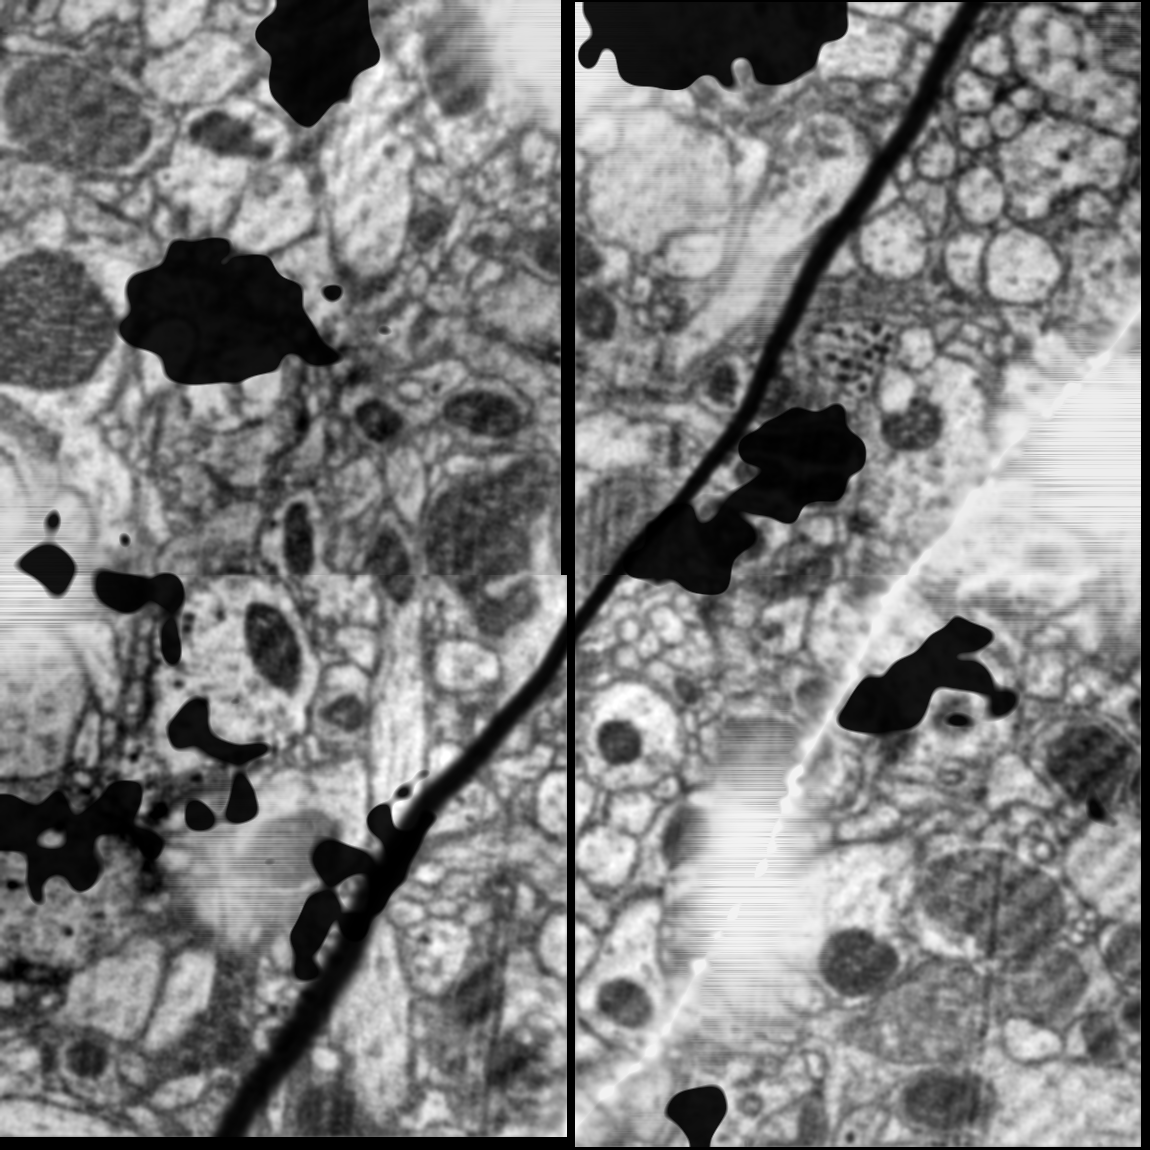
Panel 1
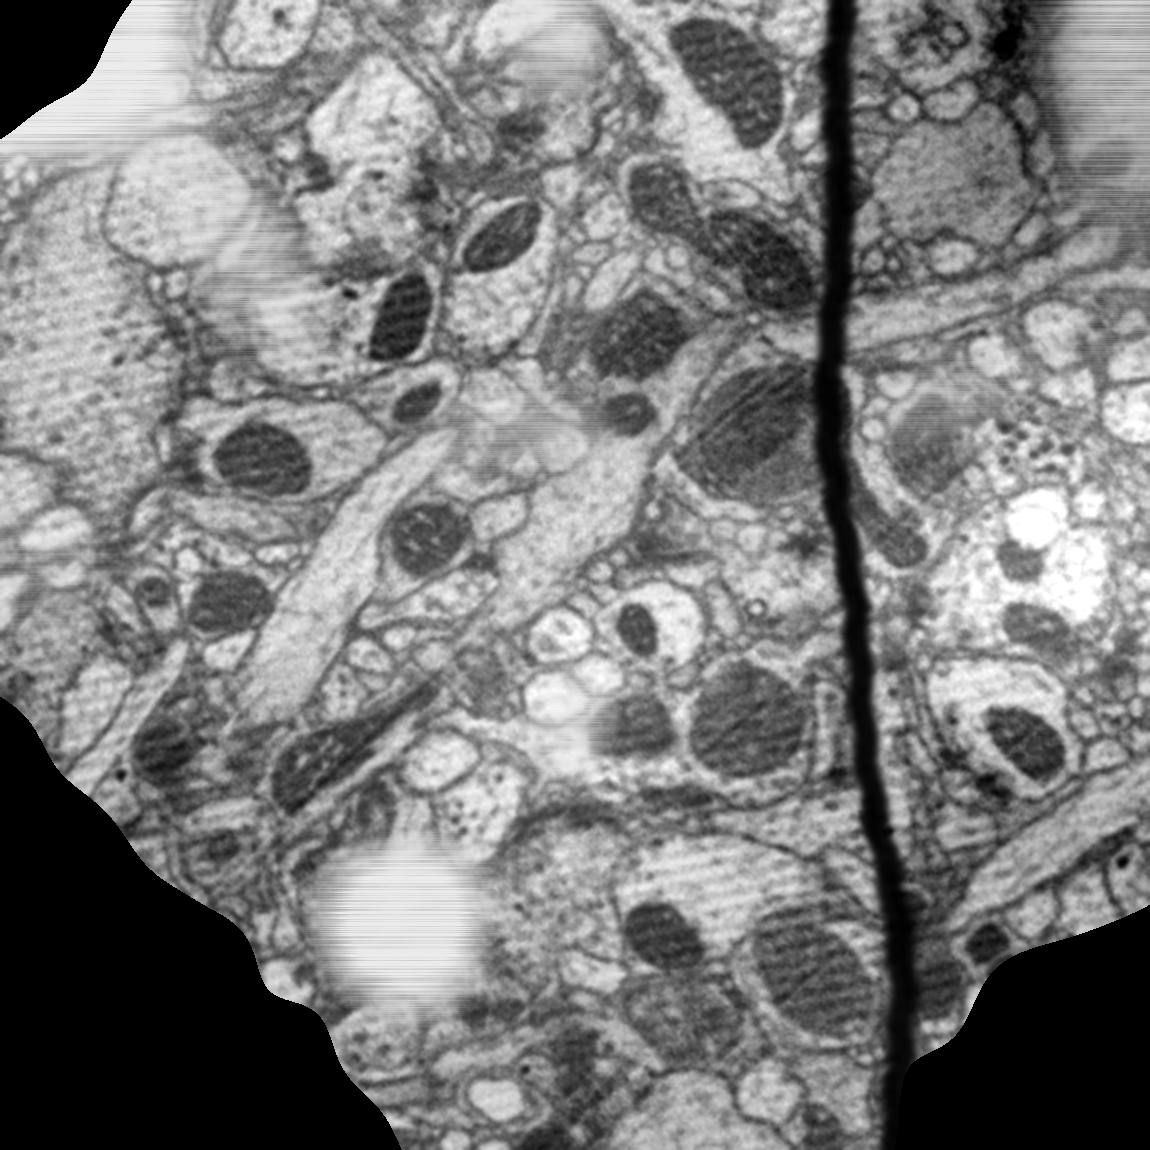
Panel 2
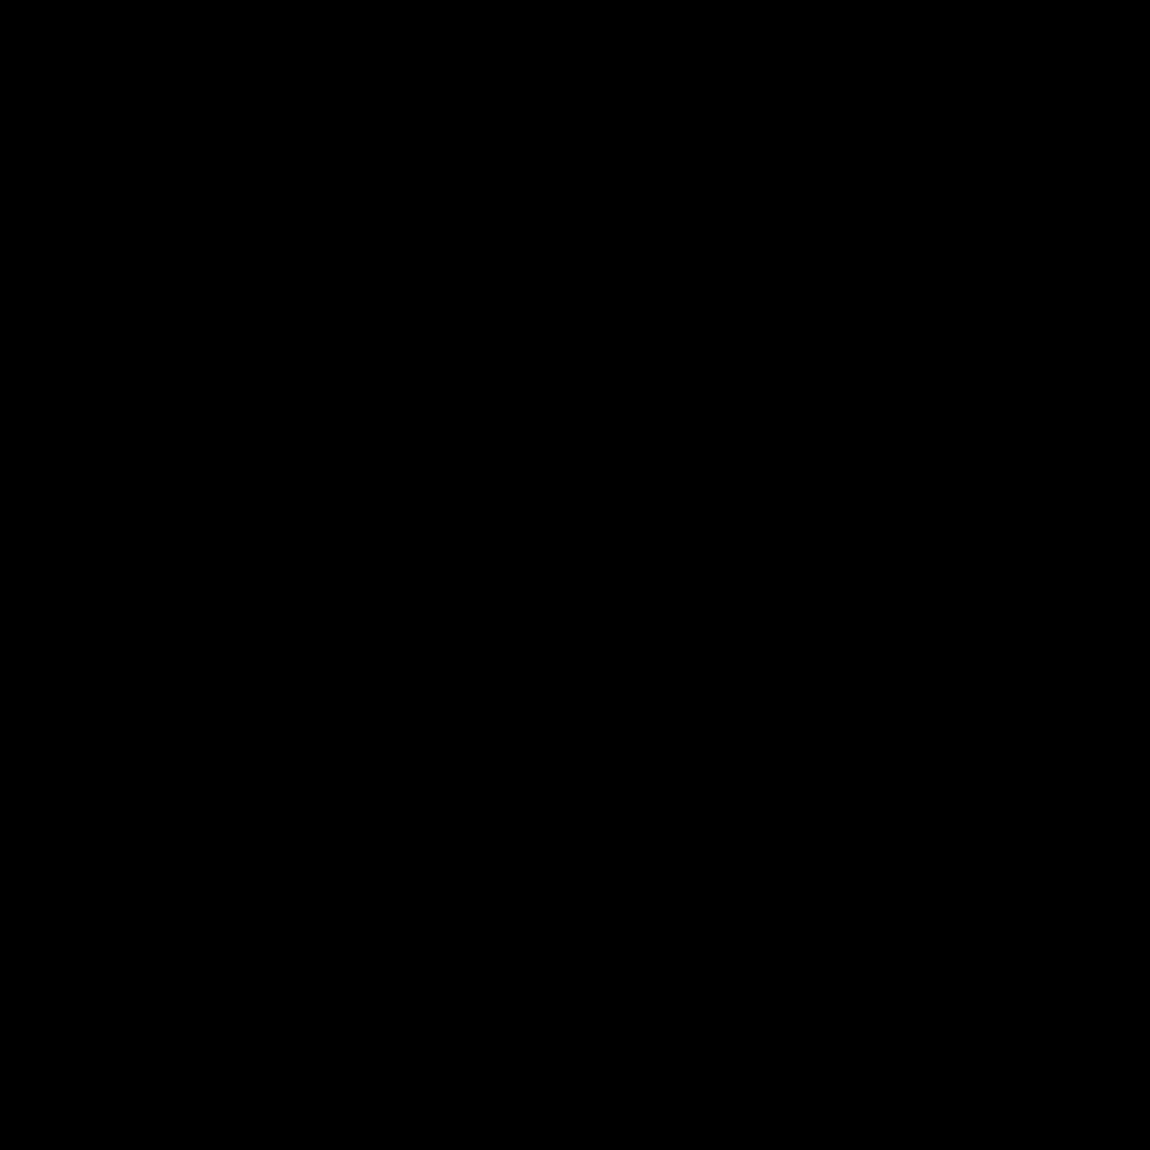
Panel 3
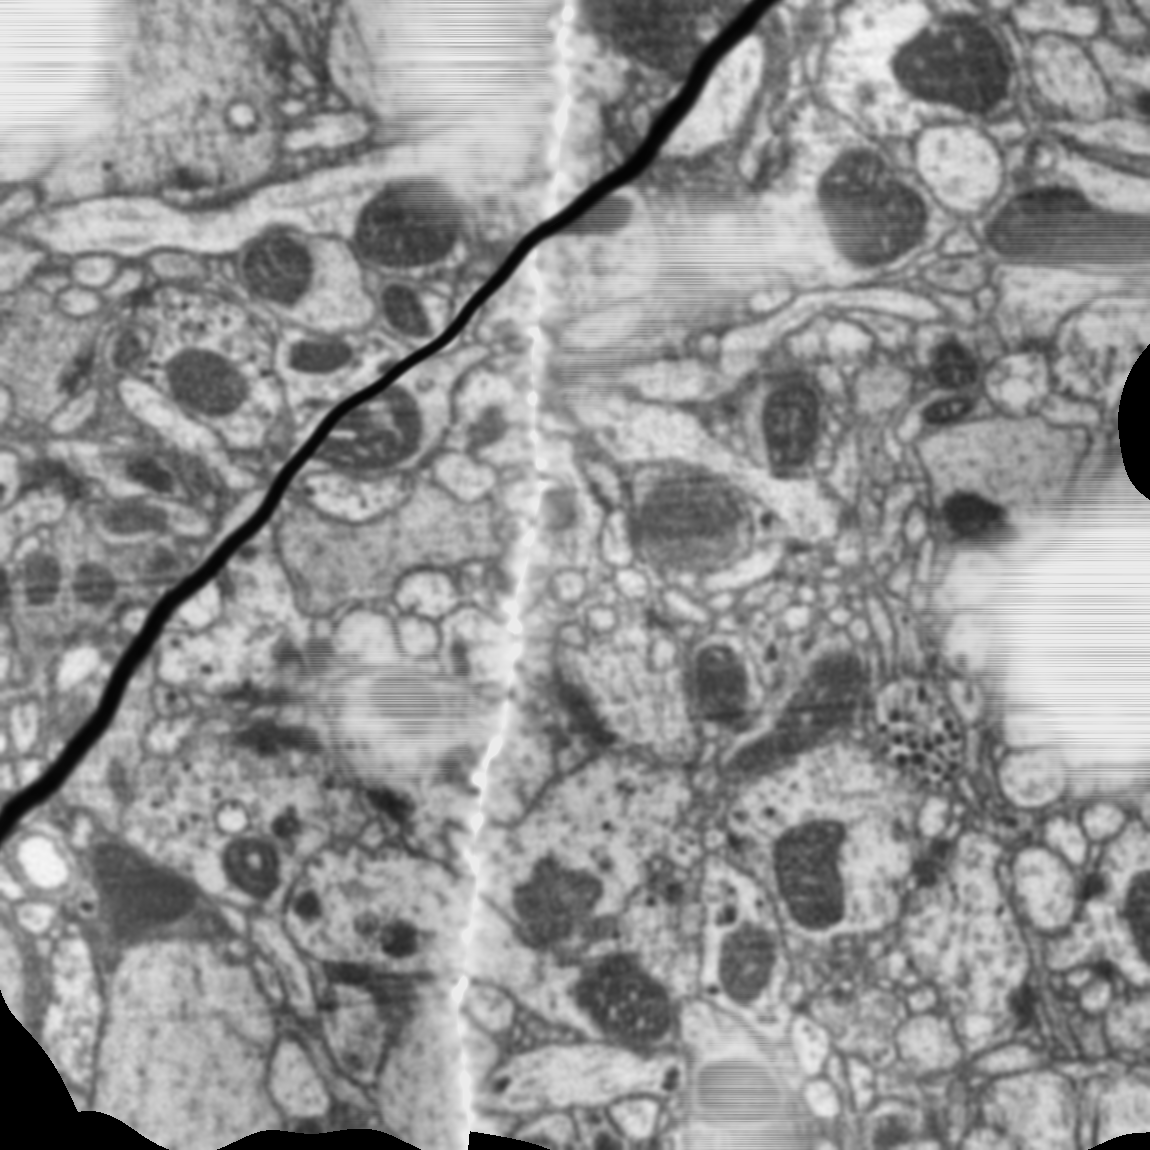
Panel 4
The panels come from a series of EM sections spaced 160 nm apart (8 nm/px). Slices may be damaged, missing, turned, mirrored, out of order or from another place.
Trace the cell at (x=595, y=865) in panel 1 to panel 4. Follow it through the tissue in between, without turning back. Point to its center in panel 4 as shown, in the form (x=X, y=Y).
(x=366, y=638)

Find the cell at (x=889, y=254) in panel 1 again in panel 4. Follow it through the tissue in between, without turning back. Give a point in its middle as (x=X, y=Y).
(x=1037, y=778)

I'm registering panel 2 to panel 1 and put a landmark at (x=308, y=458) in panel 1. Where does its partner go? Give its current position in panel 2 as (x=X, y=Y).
(x=569, y=172)

